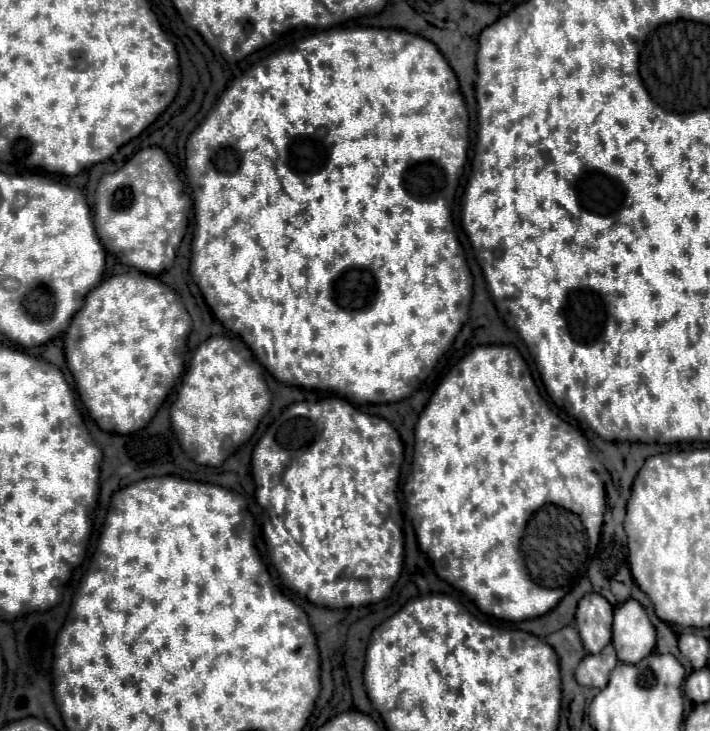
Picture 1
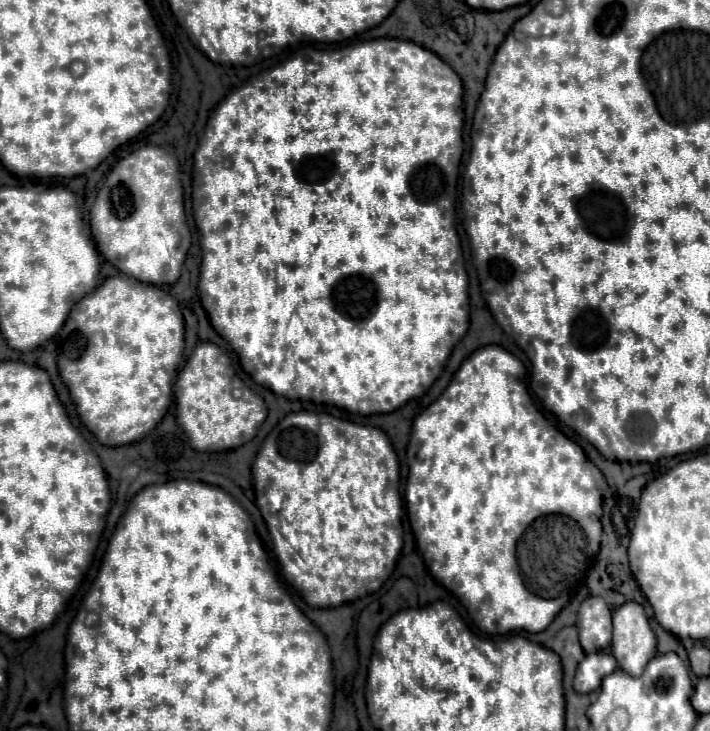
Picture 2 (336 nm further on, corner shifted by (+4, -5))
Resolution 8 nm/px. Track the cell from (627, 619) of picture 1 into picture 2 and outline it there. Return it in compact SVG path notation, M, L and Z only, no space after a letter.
M629 601L613 611L611 651L625 673L643 673L647 661L655 655L655 645L655 633L639 603Z

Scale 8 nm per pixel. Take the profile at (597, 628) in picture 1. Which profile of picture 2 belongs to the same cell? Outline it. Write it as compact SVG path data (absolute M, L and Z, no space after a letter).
M587 597L579 607L579 641L585 653L611 645L611 607L603 597Z

